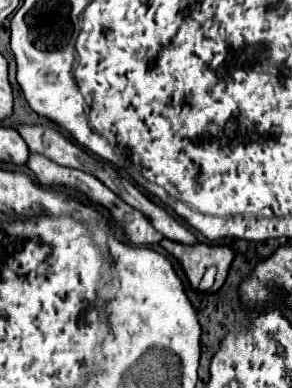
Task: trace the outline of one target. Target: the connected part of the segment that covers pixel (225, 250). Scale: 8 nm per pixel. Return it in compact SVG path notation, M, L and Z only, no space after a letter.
M164 238L160 242L172 256L176 256L192 284L192 288L198 288L204 272L210 268L210 266L216 266L218 268L218 274L216 274L216 282L212 286L210 292L216 292L224 280L226 280L226 274L228 274L228 268L234 260L234 252L228 244L202 244L202 242L196 242L196 244L180 244L180 242L174 242L174 240L168 240Z

